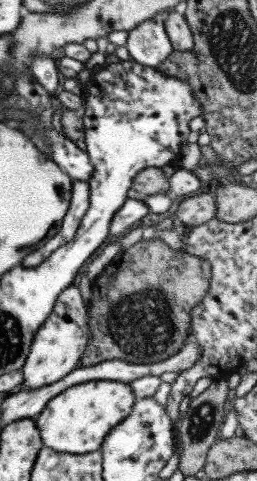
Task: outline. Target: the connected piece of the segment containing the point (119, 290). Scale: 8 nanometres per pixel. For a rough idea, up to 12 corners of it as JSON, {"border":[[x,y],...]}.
{"border":[[139,240],[90,281],[78,367],[179,351],[204,259]]}

